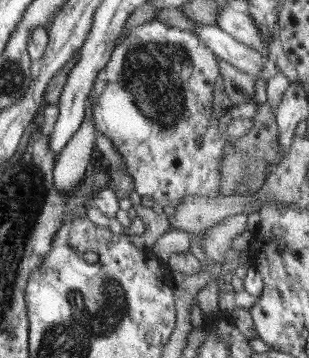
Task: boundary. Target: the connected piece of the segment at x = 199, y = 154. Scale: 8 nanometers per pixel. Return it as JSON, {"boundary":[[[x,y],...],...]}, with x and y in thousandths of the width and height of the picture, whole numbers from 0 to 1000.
{"boundary":[[[492,53],[485,61],[472,61],[453,73],[440,73],[395,106],[392,120],[372,131],[359,151],[343,187],[317,207],[304,243],[298,246],[288,285],[311,307],[304,318],[304,338],[317,358],[317,366],[350,380],[369,411],[395,433],[411,461],[411,480],[430,494],[437,536],[453,545],[485,545],[498,556],[502,567],[524,573],[534,584],[544,578],[566,581],[589,564],[595,547],[638,545],[638,547],[702,547],[712,542],[712,503],[715,503],[715,444],[725,436],[725,413],[731,402],[744,402],[751,391],[770,391],[770,383],[803,374],[803,363],[816,358],[819,332],[812,330],[770,330],[744,338],[735,358],[725,366],[712,363],[712,330],[731,307],[702,321],[689,310],[689,265],[686,246],[693,243],[693,226],[709,212],[712,187],[706,187],[706,154],[676,137],[660,117],[647,115],[647,106],[628,87],[592,87],[570,75],[537,70],[511,56]]]}

